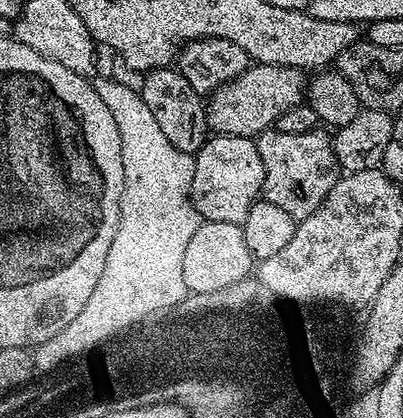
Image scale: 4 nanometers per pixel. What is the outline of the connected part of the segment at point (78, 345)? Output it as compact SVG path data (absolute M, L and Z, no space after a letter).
M99 76L92 80L92 85L114 117L114 126L118 126L122 154L124 189L120 195L118 230L114 242L110 242L106 266L102 266L102 278L98 278L90 302L82 306L70 326L36 345L32 352L32 361L40 374L56 372L61 366L99 349L105 342L135 329L154 311L163 313L179 303L186 295L182 254L186 254L186 242L194 238L194 230L198 230L202 222L192 205L195 155L166 142L166 134L162 134L158 122L154 122L154 114L150 114L133 85L131 88L120 80Z

